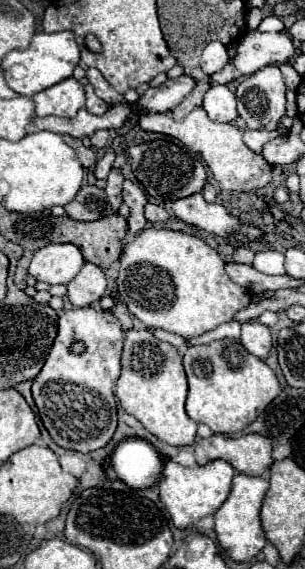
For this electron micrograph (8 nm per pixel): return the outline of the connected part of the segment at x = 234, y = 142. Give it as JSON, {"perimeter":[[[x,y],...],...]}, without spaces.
{"perimeter":[[[195,108],[185,120],[175,122],[169,114],[143,114],[139,118],[139,126],[147,132],[159,132],[181,140],[191,152],[199,152],[205,164],[209,166],[213,178],[219,182],[223,190],[233,192],[251,192],[263,188],[271,182],[271,166],[263,160],[263,156],[251,152],[243,142],[243,130],[235,124],[219,124],[209,120],[203,108]]]}

